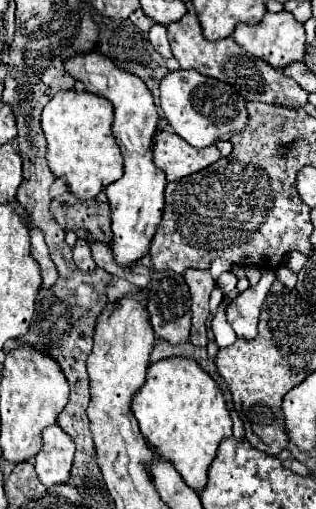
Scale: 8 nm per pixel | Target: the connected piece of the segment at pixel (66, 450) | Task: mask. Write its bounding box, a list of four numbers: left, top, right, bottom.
[35,425,75,487]

